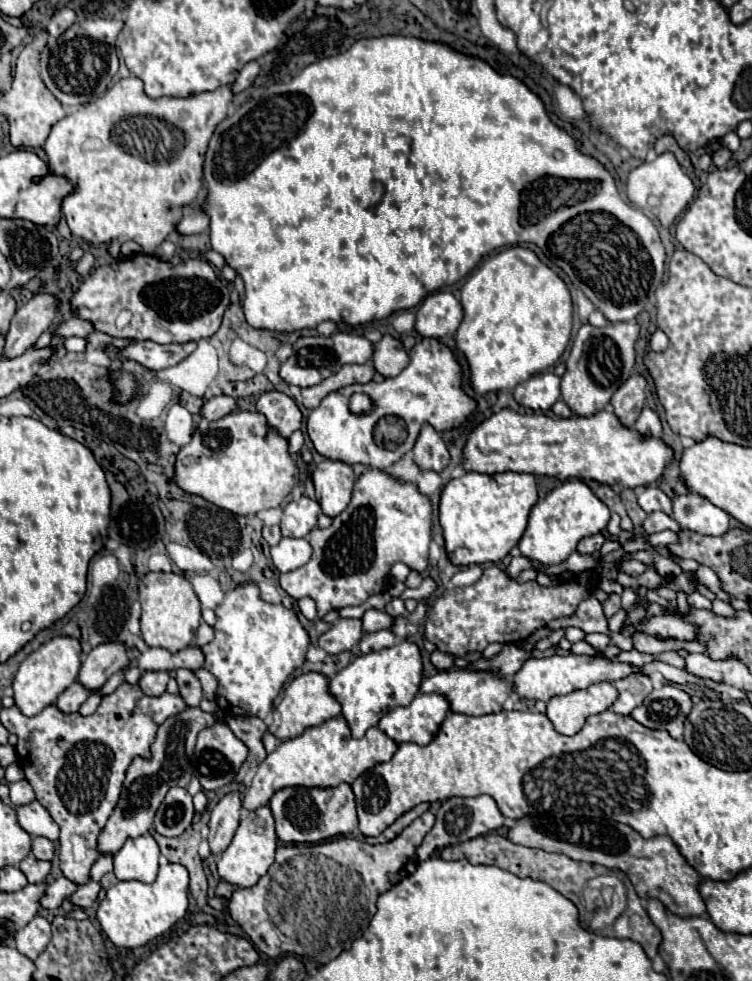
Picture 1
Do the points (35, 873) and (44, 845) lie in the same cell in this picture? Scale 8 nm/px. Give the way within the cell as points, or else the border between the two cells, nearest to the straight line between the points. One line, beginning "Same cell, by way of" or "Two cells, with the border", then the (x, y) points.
Two cells, with the border (31, 853), (36, 858), (38, 858), (38, 860), (50, 861)

